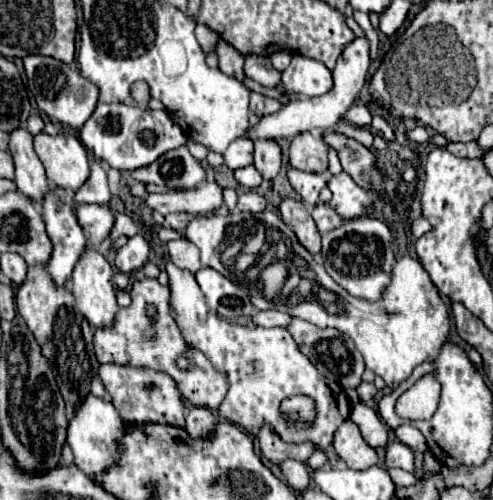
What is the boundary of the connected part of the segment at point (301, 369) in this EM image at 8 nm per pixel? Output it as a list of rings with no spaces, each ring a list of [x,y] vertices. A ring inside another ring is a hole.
[[[165,255],[165,261],[171,287],[173,319],[177,321],[187,345],[199,349],[203,355],[207,355],[207,359],[217,371],[227,375],[229,391],[217,409],[219,417],[243,427],[249,435],[257,435],[263,427],[269,427],[285,443],[313,443],[319,451],[329,449],[335,429],[351,413],[351,403],[343,387],[339,387],[335,379],[319,375],[315,365],[299,351],[299,345],[295,343],[295,339],[291,339],[291,333],[287,329],[235,325],[211,313],[203,303],[203,293],[199,291],[195,277],[189,271],[177,269],[169,261],[169,255]],[[287,393],[315,393],[317,423],[313,425],[313,429],[291,427],[281,415],[277,415],[277,405],[283,397],[287,397]]]

